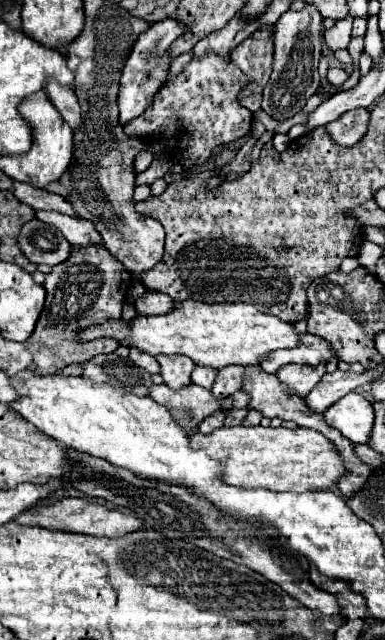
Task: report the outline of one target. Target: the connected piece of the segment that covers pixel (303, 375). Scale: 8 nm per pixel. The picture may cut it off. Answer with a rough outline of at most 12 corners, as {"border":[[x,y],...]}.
{"border":[[286,365],[278,379],[306,397],[326,373],[316,367]]}

